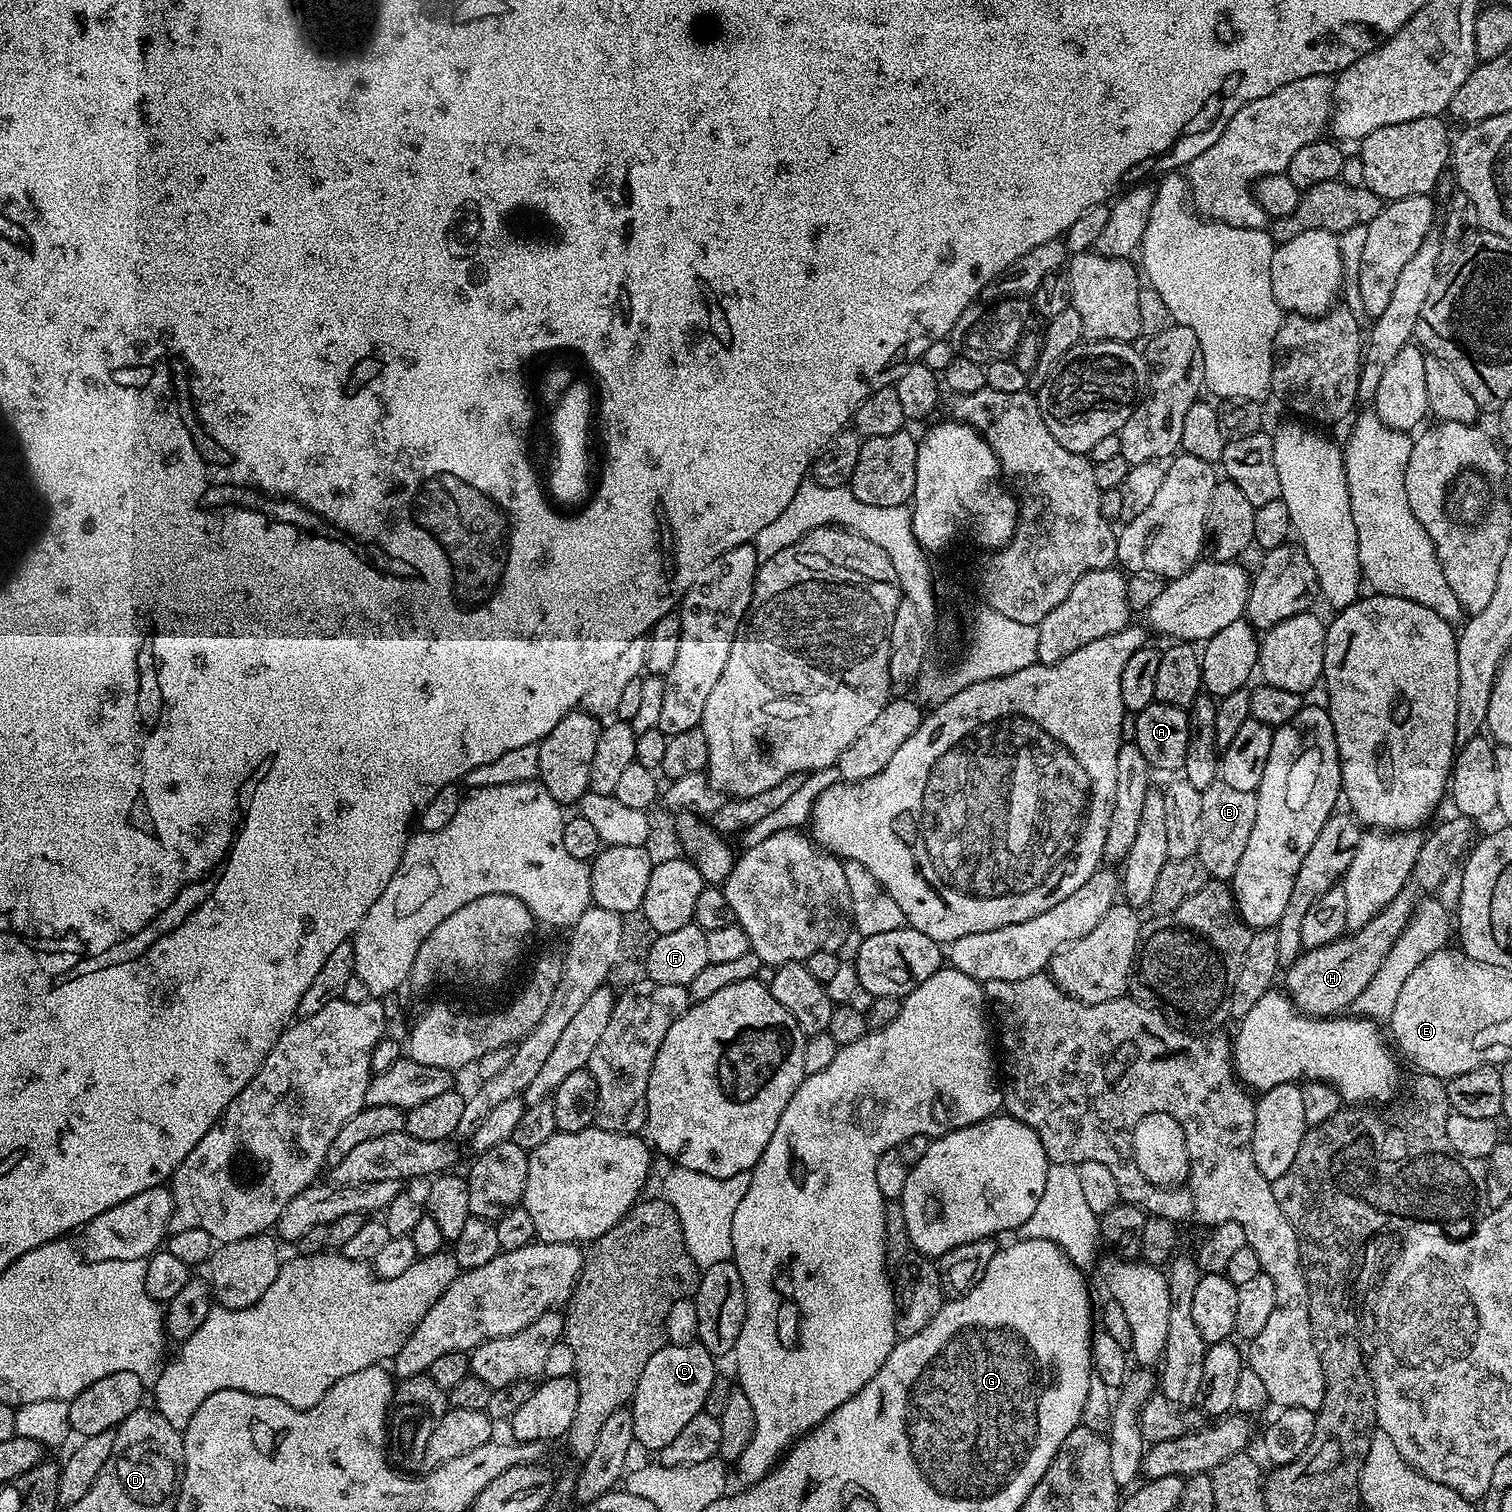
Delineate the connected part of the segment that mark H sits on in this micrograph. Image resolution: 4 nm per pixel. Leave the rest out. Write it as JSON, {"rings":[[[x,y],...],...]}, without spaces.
{"rings":[[[1459,814],[1453,817],[1453,820],[1442,821],[1432,833],[1427,833],[1422,850],[1418,854],[1418,862],[1414,862],[1414,870],[1410,874],[1408,884],[1400,891],[1398,898],[1394,898],[1379,914],[1370,918],[1366,926],[1357,928],[1351,934],[1345,934],[1326,946],[1301,951],[1299,958],[1287,965],[1282,984],[1284,980],[1283,987],[1288,997],[1300,1011],[1317,1018],[1335,1016],[1343,1013],[1347,1004],[1348,1007],[1355,1005],[1358,994],[1362,994],[1362,990],[1370,986],[1370,978],[1378,974],[1378,966],[1382,966],[1390,946],[1394,946],[1400,931],[1408,923],[1408,917],[1418,897],[1421,894],[1436,893],[1445,878],[1457,867],[1458,862],[1465,859],[1473,843],[1473,821]]]}

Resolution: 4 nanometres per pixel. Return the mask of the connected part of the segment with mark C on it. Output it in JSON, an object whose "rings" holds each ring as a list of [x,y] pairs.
{"rings":[[[699,1342],[678,1346],[668,1344],[650,1362],[646,1362],[646,1370],[642,1370],[642,1378],[638,1378],[636,1393],[632,1395],[630,1407],[634,1418],[634,1434],[636,1444],[639,1447],[649,1448],[652,1454],[659,1453],[660,1449],[670,1446],[678,1433],[689,1424],[690,1418],[694,1418],[699,1412],[703,1412],[706,1394],[710,1394],[710,1386],[718,1375],[717,1361],[708,1353]]]}

